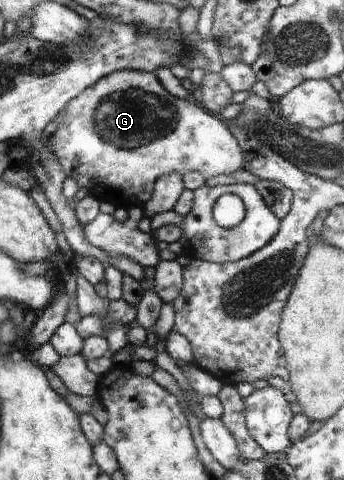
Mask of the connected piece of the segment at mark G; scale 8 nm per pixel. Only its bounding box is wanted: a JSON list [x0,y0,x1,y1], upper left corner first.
[50,69,245,210]

